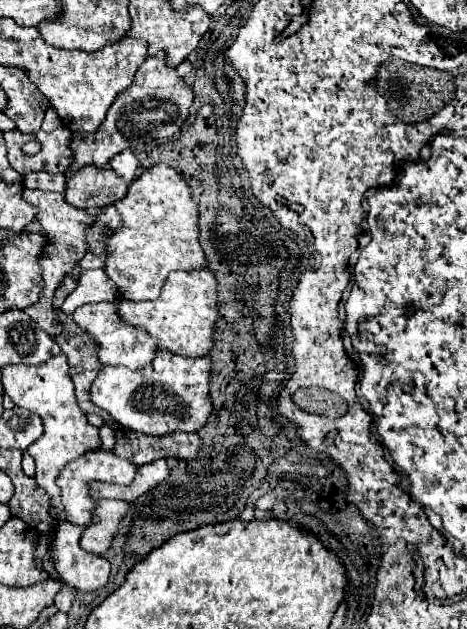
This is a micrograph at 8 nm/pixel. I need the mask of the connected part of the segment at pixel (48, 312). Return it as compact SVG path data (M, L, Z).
M25 188L23 190L23 198L27 204L39 208L35 220L41 224L43 228L43 234L47 238L47 246L41 254L41 274L43 274L43 292L41 292L41 298L35 306L29 306L25 308L25 312L29 316L33 316L33 320L51 336L55 336L57 332L61 332L61 324L53 312L53 306L51 306L51 300L53 300L53 292L55 288L59 286L59 280L63 280L65 274L69 274L73 270L73 264L77 264L77 260L81 260L81 256L85 254L87 250L87 242L85 242L85 228L89 224L93 224L93 218L95 216L89 216L85 210L81 208L73 208L71 204L65 202L63 194L61 192L43 192L43 190L29 190Z

